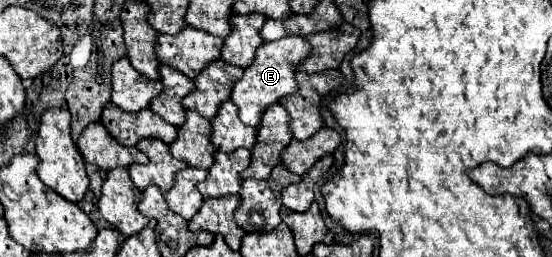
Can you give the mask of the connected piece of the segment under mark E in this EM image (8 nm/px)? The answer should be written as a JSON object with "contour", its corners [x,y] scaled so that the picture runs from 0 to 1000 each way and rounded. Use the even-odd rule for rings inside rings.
{"contour":[[[538,136],[502,152],[502,160],[487,160],[487,167],[476,167],[473,183],[466,183],[458,245],[451,261],[444,261],[440,300],[422,331],[422,354],[418,354],[418,393],[429,409],[433,463],[444,486],[466,494],[469,471],[473,471],[473,440],[487,409],[502,401],[513,370],[538,354],[531,284],[534,284],[538,245],[545,230],[553,230],[553,214],[560,214],[560,175],[553,167],[549,144],[538,144]]]}

